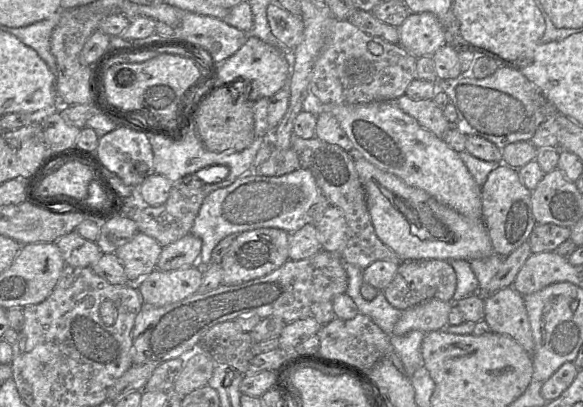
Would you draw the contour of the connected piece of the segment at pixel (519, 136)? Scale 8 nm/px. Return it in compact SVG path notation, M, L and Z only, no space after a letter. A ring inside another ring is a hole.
M499 65L493 74L480 79L467 73L450 79L441 79L437 76L433 83L437 91L444 92L455 107L457 120L454 127L459 132L467 136L482 137L501 150L511 143L530 141L537 128L546 119L546 99L542 93L520 71L509 66Z

